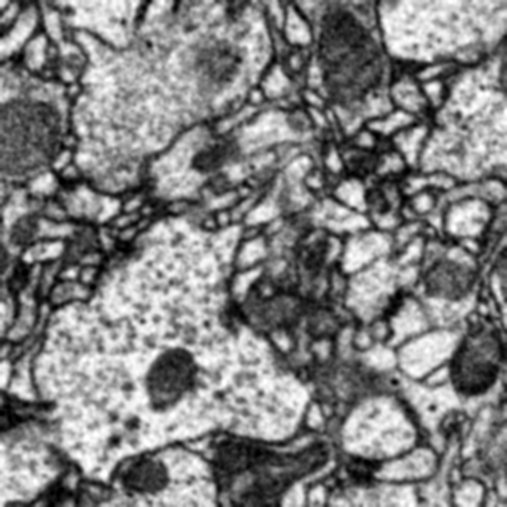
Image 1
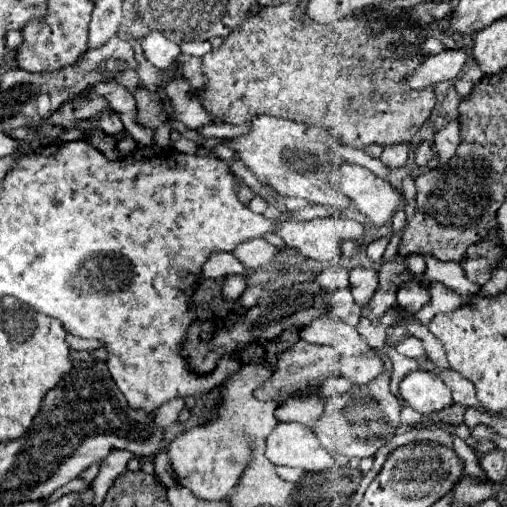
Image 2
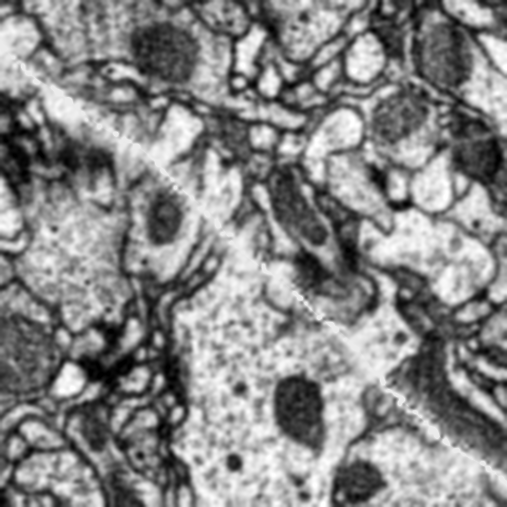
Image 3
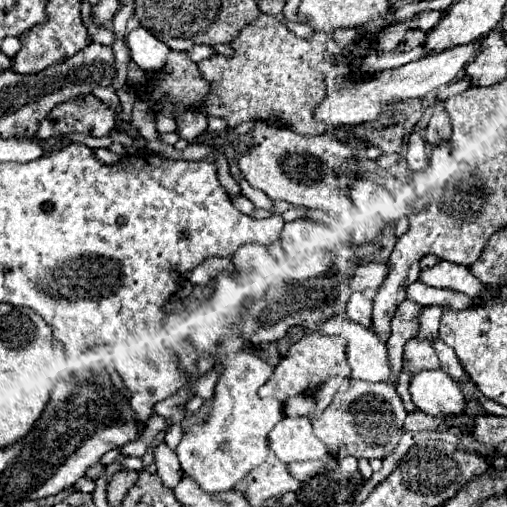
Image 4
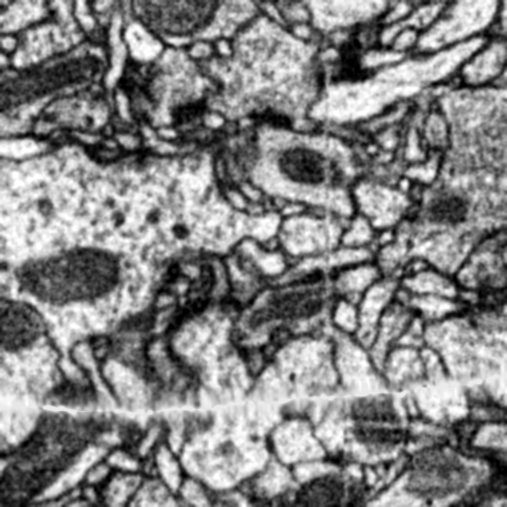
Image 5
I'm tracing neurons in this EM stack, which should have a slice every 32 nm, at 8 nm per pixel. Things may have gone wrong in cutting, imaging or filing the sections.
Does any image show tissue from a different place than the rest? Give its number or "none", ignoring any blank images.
none

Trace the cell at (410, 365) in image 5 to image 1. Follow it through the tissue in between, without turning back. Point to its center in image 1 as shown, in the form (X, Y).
(423, 202)

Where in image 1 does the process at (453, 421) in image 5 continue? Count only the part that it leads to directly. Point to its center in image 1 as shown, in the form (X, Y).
(470, 218)

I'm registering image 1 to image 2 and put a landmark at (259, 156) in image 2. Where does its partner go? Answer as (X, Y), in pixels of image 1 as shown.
(185, 184)

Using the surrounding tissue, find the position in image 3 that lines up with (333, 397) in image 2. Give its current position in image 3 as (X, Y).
(379, 151)

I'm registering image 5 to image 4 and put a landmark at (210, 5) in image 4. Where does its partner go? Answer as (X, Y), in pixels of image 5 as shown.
(207, 2)

